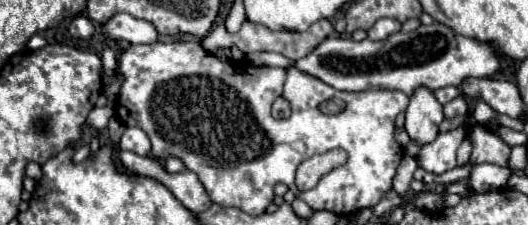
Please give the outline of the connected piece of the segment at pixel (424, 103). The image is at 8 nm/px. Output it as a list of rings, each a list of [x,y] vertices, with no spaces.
[[[424,87],[416,89],[416,93],[410,97],[404,125],[410,135],[410,141],[418,143],[420,147],[432,143],[438,135],[442,121],[444,121],[442,105],[436,101],[434,93]]]

